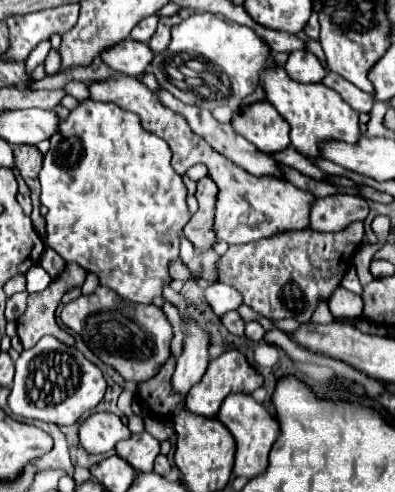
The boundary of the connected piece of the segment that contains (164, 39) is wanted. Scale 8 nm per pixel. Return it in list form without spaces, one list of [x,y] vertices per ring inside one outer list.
[[[180,16],[160,18],[158,30],[156,30],[156,34],[152,36],[152,40],[150,40],[150,44],[148,44],[154,54],[160,54],[160,52],[164,52],[164,48],[168,48],[168,44],[170,44],[170,28],[176,26],[176,24],[180,24],[180,22],[182,22]]]

